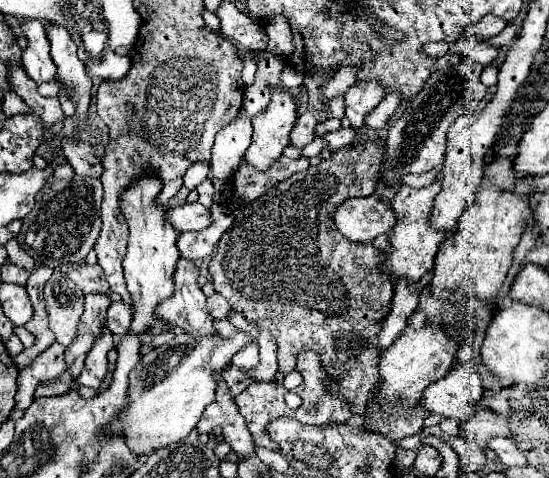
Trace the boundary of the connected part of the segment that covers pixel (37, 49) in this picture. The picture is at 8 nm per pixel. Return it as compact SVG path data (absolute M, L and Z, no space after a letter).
M23 19L23 33L29 41L29 47L23 51L23 69L37 85L53 81L57 75L57 67L49 55L45 25Z

